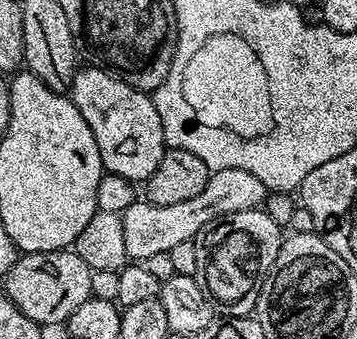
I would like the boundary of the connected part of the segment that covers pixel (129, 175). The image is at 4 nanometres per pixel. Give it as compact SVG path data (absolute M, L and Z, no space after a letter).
M82 65L74 73L68 94L76 109L80 109L80 117L88 121L88 129L92 129L92 137L96 137L96 149L100 149L100 161L109 174L119 175L138 185L150 179L152 173L156 173L156 165L160 165L162 154L168 148L164 137L164 125L160 125L160 113L156 113L156 105L147 92L137 91L131 83L125 83L113 71L107 71L104 67Z

